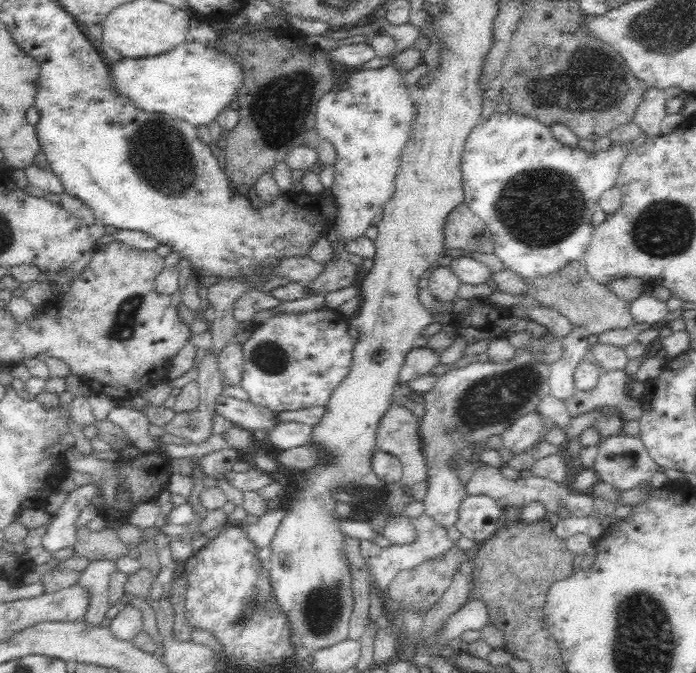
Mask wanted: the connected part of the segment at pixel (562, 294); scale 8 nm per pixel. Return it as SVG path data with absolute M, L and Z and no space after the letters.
M581 259L572 260L548 276L540 278L523 278L526 281L526 294L532 296L540 304L553 308L566 316L575 326L583 326L588 334L600 334L606 330L626 328L636 324L630 313L630 301L621 299L606 285L596 282L587 271Z

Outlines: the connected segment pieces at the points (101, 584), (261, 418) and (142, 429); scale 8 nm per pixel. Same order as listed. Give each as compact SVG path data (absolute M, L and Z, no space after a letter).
M96 559L81 572L77 584L85 588L90 595L84 621L98 626L110 608L108 603L108 582L110 575L117 570L112 560Z
M223 394L215 401L215 412L236 427L252 432L256 430L270 432L278 426L276 416L279 412Z
M118 406L110 410L107 420L122 428L132 438L133 444L140 453L152 453L160 450L160 447L149 435L148 419L138 410Z

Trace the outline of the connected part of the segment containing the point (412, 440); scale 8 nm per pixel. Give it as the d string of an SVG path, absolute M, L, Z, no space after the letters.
M393 404L381 419L379 430L375 435L376 449L400 460L403 467L403 475L399 484L405 489L409 489L421 480L426 479L428 475L428 463L426 463L424 453L422 453L418 426L420 426L420 419L410 410L407 410L404 406Z

